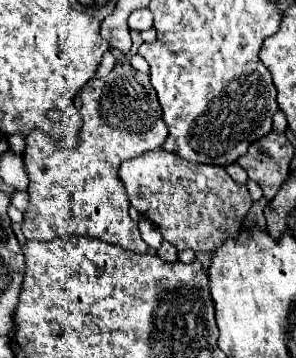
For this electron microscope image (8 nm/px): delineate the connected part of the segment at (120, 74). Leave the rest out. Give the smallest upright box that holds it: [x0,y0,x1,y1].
[23,64,167,254]

